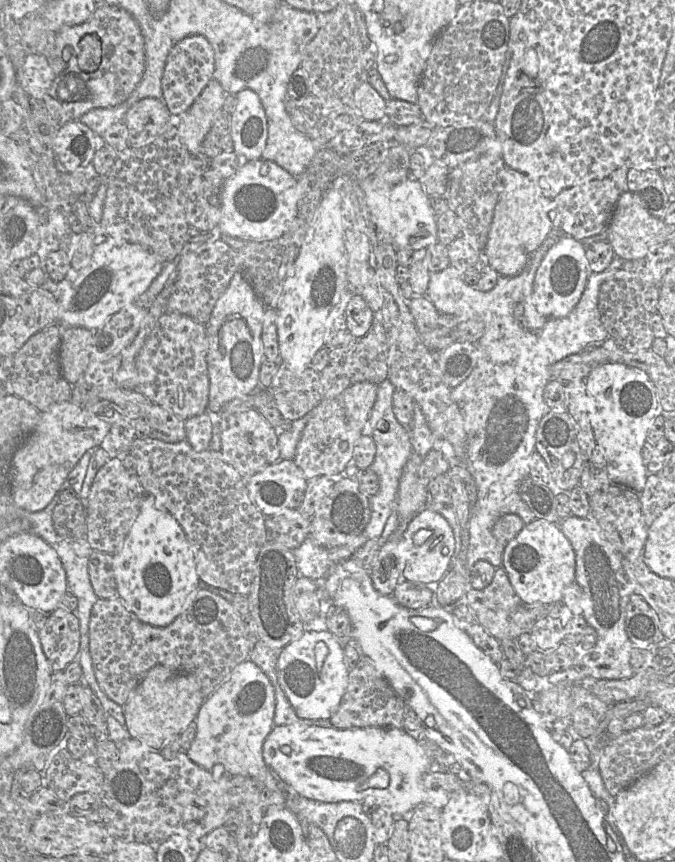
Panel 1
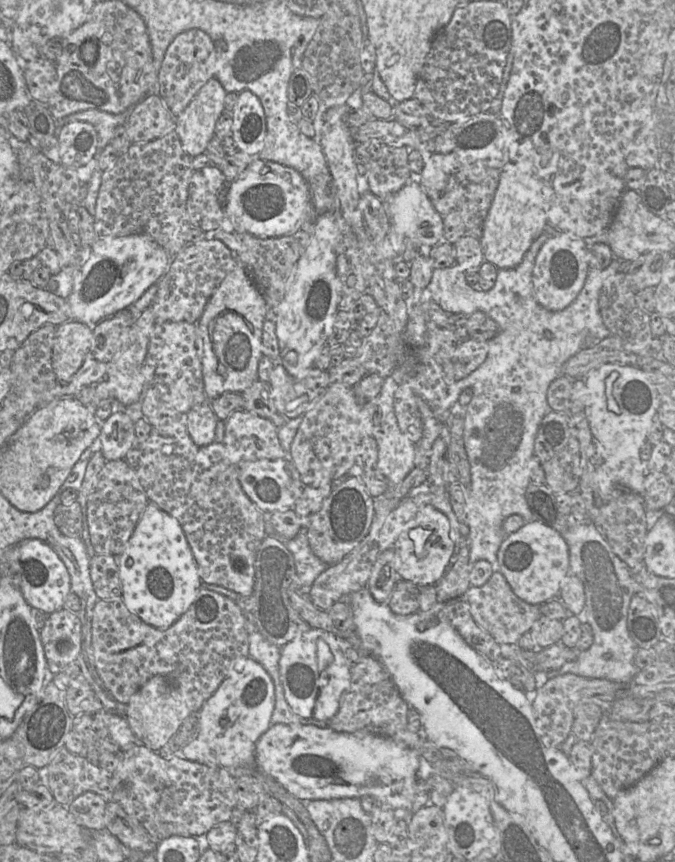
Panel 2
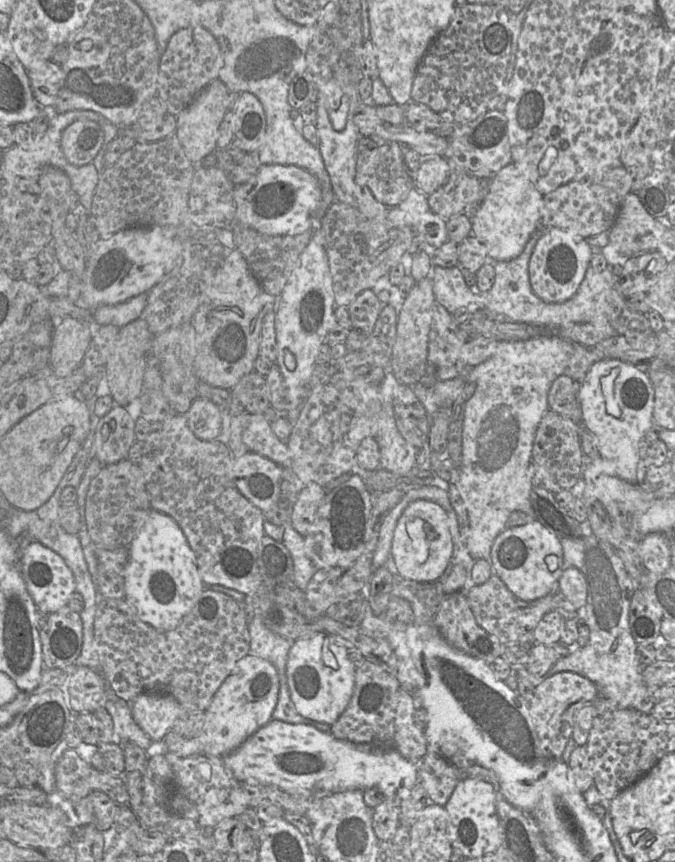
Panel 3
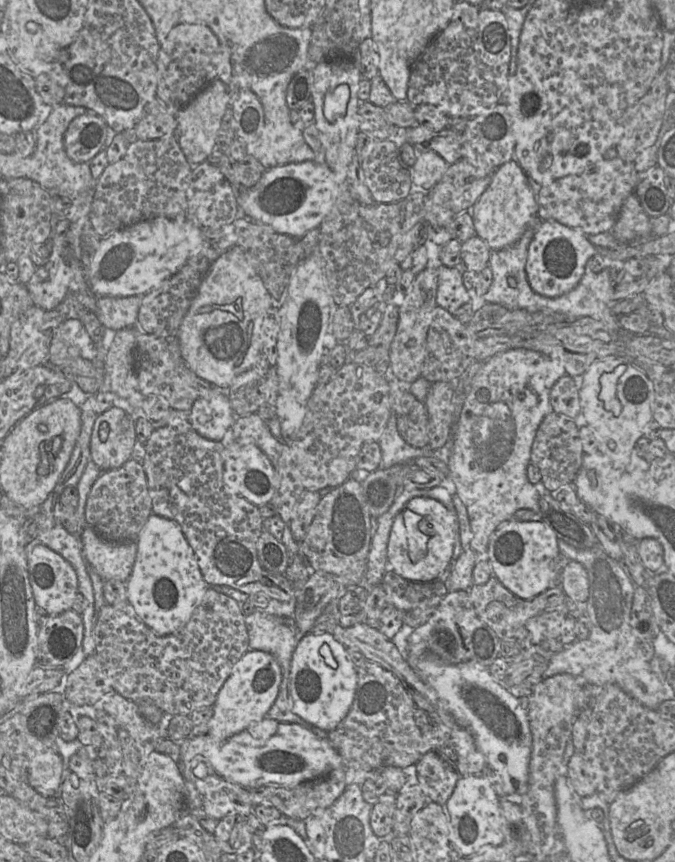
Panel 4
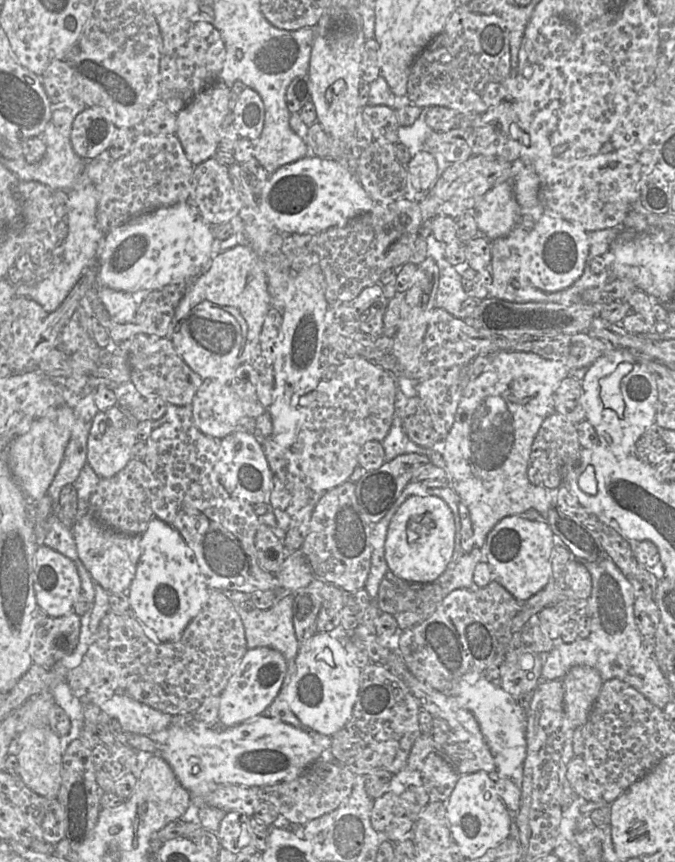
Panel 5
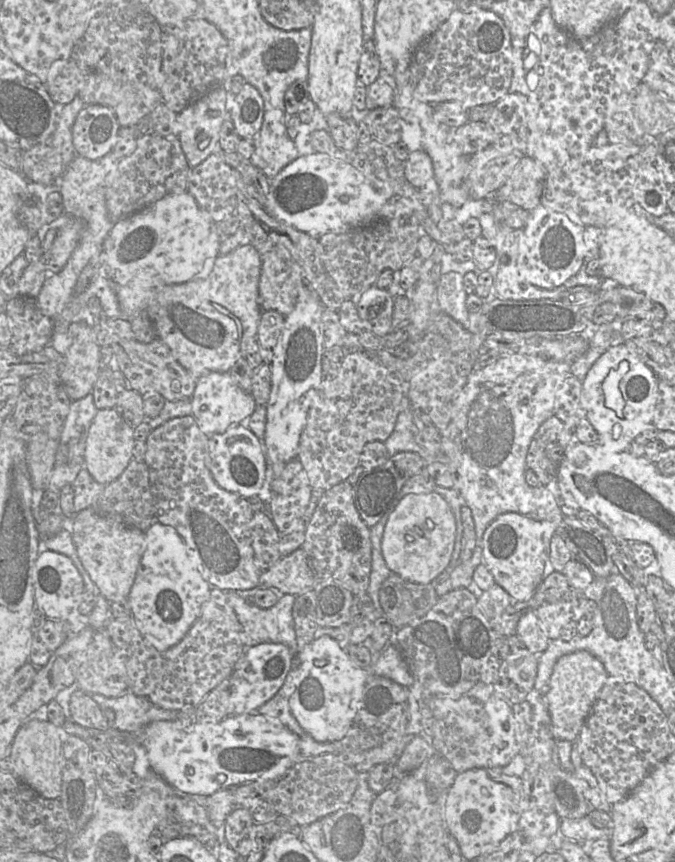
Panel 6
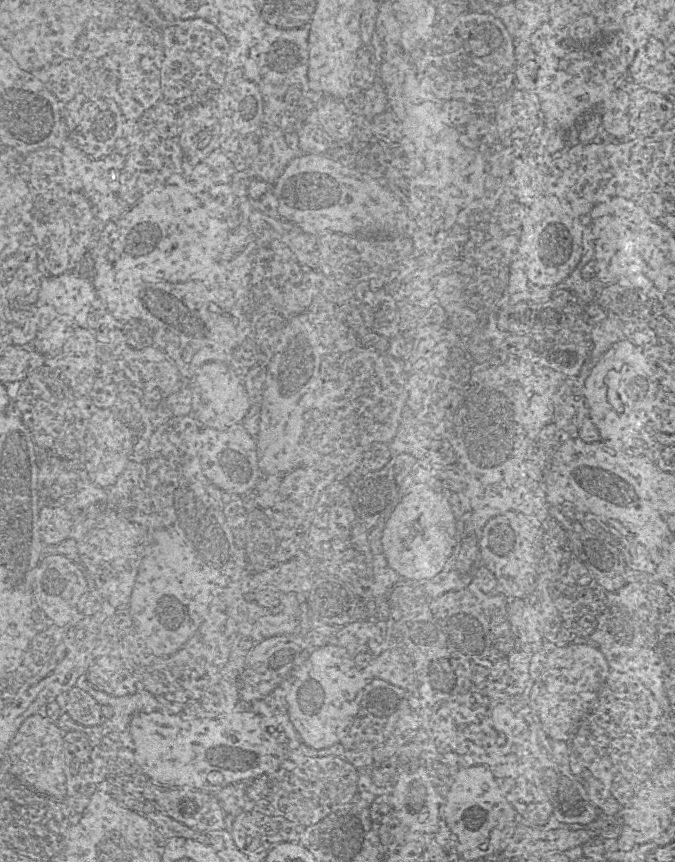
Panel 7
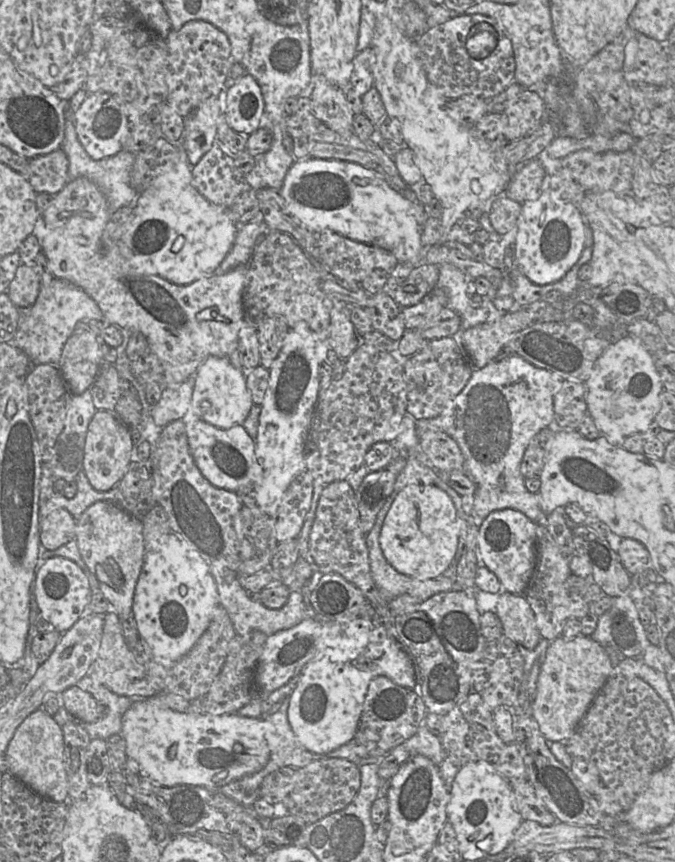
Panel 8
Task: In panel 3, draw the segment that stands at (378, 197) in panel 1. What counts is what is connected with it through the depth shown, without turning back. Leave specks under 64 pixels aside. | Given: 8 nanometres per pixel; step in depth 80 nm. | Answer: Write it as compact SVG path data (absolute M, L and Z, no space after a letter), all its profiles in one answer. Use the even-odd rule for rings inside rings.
M414 185L398 205L410 216L410 226L415 235L436 249L447 241L446 221L428 206L427 196Z

